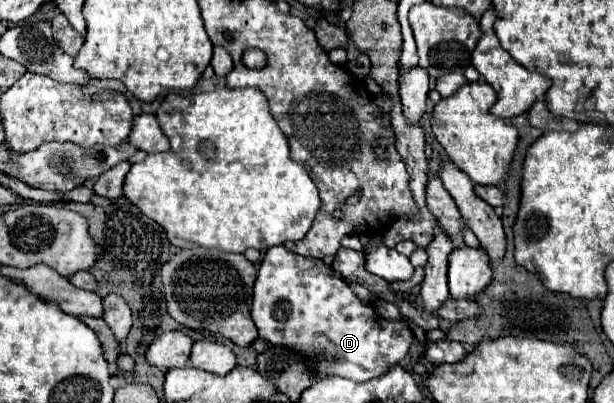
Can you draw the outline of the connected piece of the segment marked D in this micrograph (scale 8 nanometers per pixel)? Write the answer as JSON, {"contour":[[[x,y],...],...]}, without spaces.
{"contour":[[[284,245],[270,247],[258,269],[252,297],[252,319],[258,327],[258,333],[272,345],[284,345],[302,351],[306,355],[306,363],[312,365],[312,371],[318,377],[340,375],[352,381],[368,381],[380,377],[392,365],[400,363],[400,359],[408,353],[414,335],[404,321],[382,321],[374,307],[360,303],[352,289],[330,273],[332,269],[320,259],[296,255],[284,249]]]}

